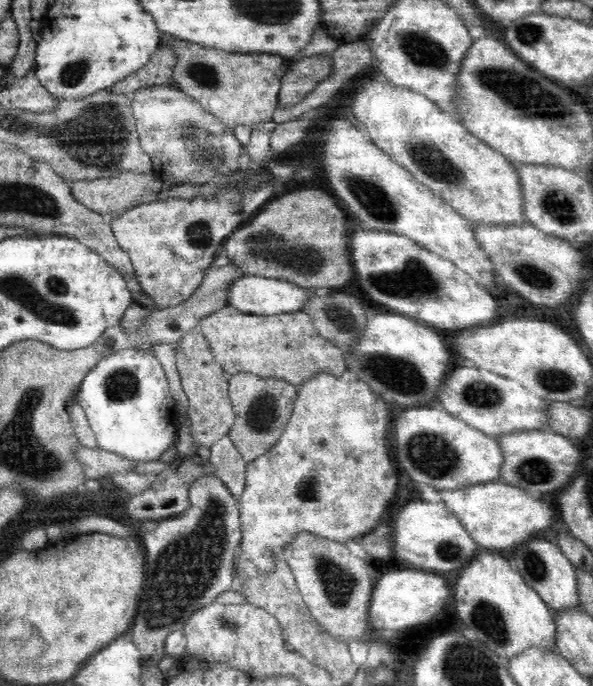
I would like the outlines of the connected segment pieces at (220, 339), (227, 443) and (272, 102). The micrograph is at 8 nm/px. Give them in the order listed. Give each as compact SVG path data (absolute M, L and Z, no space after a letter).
M226 306L218 313L202 318L197 329L210 342L214 361L224 369L224 377L250 372L262 378L282 378L299 386L316 373L340 376L346 370L343 352L330 340L320 336L312 317L302 311L258 316L240 313L240 310Z
M229 435L222 436L210 450L211 465L217 470L217 475L224 481L228 491L236 498L239 508L241 494L245 489L247 462L243 459L240 451L236 449Z
M174 37L168 45L178 55L174 66L175 86L195 98L205 111L217 116L227 127L258 125L272 121L278 106L279 90L291 60L277 54L242 54L210 49Z

